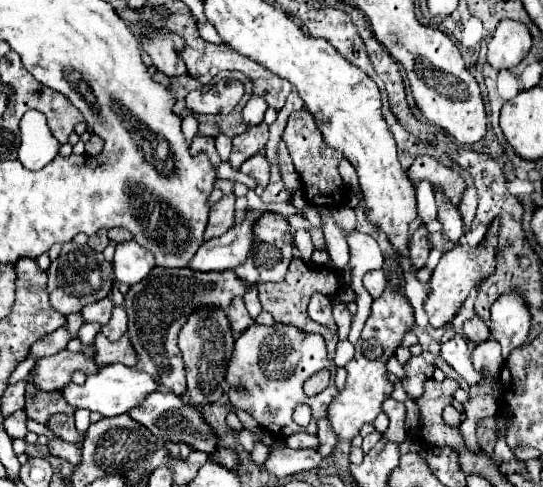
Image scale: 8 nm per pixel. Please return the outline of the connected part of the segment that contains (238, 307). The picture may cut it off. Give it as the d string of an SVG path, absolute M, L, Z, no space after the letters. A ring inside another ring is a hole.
M236 296L236 298L232 300L232 304L230 304L228 310L226 310L226 316L228 316L234 332L244 332L246 328L250 328L250 326L254 324L254 320L252 320L252 318L248 316L248 312L246 312L244 298L242 298L242 296Z

